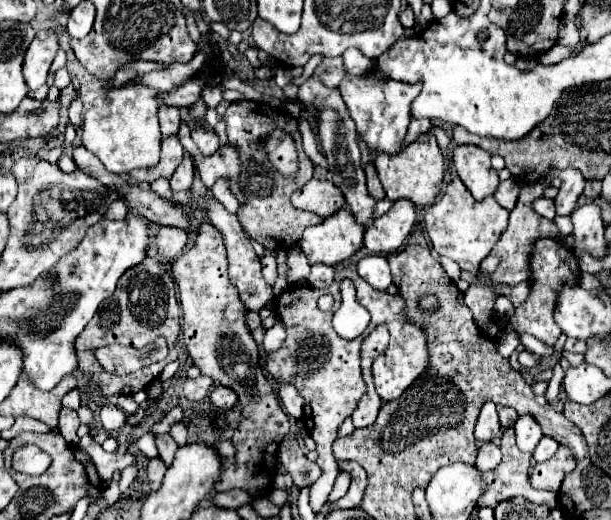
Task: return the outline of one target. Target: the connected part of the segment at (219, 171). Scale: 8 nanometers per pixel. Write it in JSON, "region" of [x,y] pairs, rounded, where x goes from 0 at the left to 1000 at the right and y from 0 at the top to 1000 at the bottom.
{"region":[[[296,235],[296,250],[290,262],[293,262],[300,285],[309,292],[309,300],[319,308],[332,354],[345,365],[345,358],[358,342],[368,342],[375,350],[381,377],[391,385],[391,392],[401,392],[401,377],[398,377],[394,358],[391,358],[391,335],[394,335],[391,285],[385,285],[385,277],[372,269],[368,277],[358,281],[358,288],[352,296],[345,296],[345,300],[329,296],[326,285],[313,269],[313,246],[303,235]]]}

